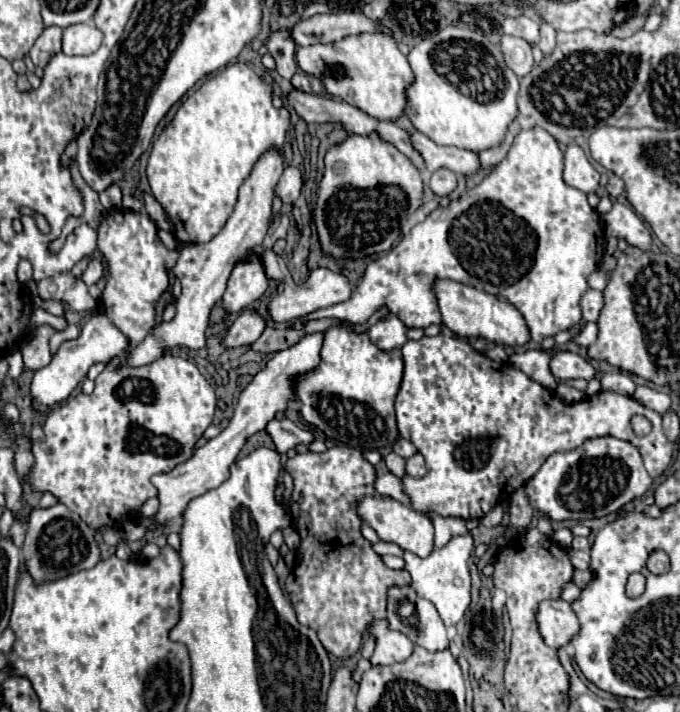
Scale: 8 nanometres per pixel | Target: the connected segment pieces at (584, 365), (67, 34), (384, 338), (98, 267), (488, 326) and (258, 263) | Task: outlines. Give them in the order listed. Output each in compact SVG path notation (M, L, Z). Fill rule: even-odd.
M556 352L550 360L550 370L552 370L552 376L556 380L584 378L588 382L587 396L592 396L601 391L601 384L596 380L596 370L592 368L592 364L574 352Z
M74 24L64 30L62 52L68 56L94 54L102 44L102 32L92 24Z
M392 312L386 314L386 318L378 320L370 330L370 340L380 348L380 350L392 350L392 348L402 348L402 344L406 344L406 326L402 324L402 320L398 320L398 316L394 316Z
M92 256L88 268L86 268L84 274L82 274L82 280L84 280L88 286L92 286L92 284L96 284L96 282L102 278L102 272L104 272L102 260L100 260L98 256Z
M436 280L434 294L442 312L442 324L450 328L454 334L462 338L486 338L490 342L498 342L504 346L522 346L530 340L528 326L522 314L508 302L500 302L496 296L476 290L468 284L460 284L454 280ZM498 300L498 304L496 304Z
M253 254L234 266L222 298L228 312L238 312L264 296L269 278L262 263L261 258Z

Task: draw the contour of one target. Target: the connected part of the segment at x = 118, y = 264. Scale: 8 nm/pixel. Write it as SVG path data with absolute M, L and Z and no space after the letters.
M110 210L98 228L98 250L108 264L108 280L102 290L102 310L128 338L138 344L156 324L152 300L158 300L170 286L168 272L178 262L178 250L170 250L158 238L158 228L146 212Z

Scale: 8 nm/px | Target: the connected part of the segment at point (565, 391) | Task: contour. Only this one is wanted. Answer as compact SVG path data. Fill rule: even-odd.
M560 384L560 386L556 388L556 394L560 394L560 398L562 398L564 402L578 402L578 400L584 398L584 392L578 392L578 390L574 390L574 388L570 388L570 386L564 386L564 384Z

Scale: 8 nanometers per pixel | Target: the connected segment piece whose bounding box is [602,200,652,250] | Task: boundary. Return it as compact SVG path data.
M614 202L612 210L604 214L604 228L616 238L624 238L630 246L636 246L640 250L650 250L652 246L652 234L648 226L642 222L640 216L636 216L634 208L624 202Z

